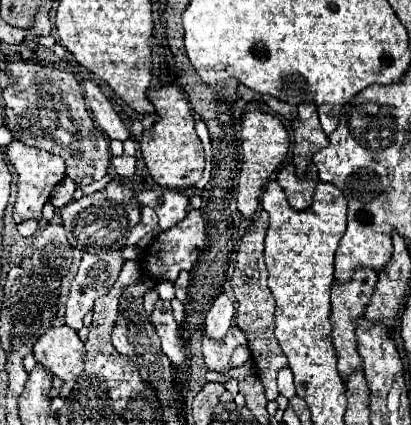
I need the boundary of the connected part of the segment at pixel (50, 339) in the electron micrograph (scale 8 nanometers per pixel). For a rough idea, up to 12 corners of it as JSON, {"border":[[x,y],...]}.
{"border":[[52,327],[34,345],[36,361],[64,381],[62,399],[84,371],[78,333]]}

